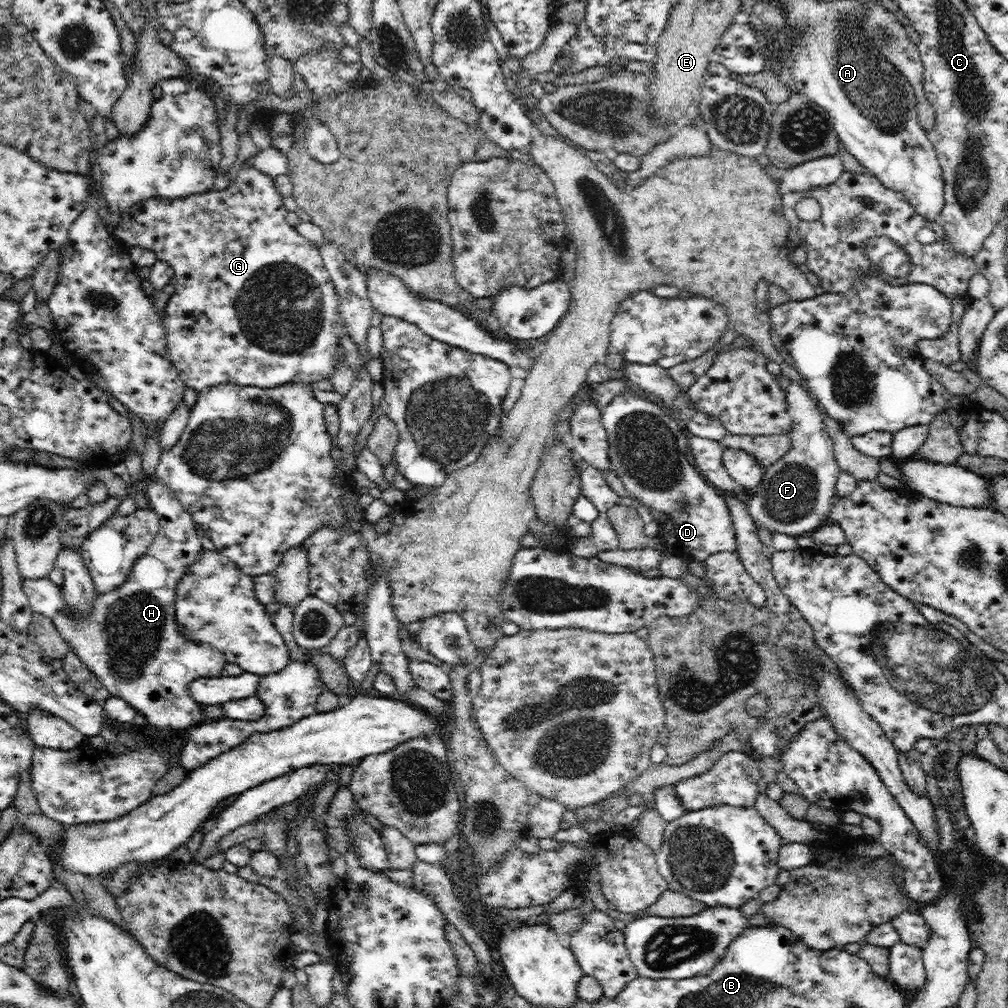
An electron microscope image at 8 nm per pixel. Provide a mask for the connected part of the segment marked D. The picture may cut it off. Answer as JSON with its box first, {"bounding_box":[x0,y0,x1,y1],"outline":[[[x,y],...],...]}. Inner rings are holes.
{"bounding_box":[601,392,736,561],"outline":[[[631,392],[628,394],[618,394],[609,402],[608,406],[601,412],[602,423],[606,433],[608,433],[608,457],[610,457],[611,470],[614,470],[615,474],[622,480],[624,488],[631,494],[631,497],[637,503],[645,505],[646,507],[653,508],[658,512],[661,512],[665,516],[665,519],[658,523],[657,540],[664,543],[666,553],[679,557],[686,561],[706,561],[712,554],[718,552],[730,552],[736,554],[736,533],[734,533],[734,525],[732,525],[732,517],[730,517],[730,511],[726,506],[726,501],[721,495],[721,492],[710,484],[703,474],[696,468],[696,465],[692,462],[691,455],[689,454],[689,434],[686,429],[681,426],[678,420],[670,414],[668,411],[664,411],[664,407],[661,403],[656,403],[650,398],[644,398],[643,396],[636,396]]]}

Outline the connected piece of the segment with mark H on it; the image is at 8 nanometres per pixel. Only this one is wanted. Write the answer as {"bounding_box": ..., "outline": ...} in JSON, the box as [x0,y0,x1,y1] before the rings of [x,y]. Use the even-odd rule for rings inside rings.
{"bounding_box":[22,480,228,734],"outline":[[[150,480],[147,484],[147,495],[151,509],[159,515],[158,534],[155,534],[148,552],[140,557],[132,567],[131,574],[123,585],[109,593],[98,593],[92,608],[81,617],[72,617],[65,609],[64,595],[59,585],[50,578],[26,580],[22,578],[22,589],[30,601],[33,612],[51,618],[62,638],[69,644],[80,660],[93,672],[93,675],[103,684],[109,694],[125,700],[136,709],[137,714],[147,720],[147,728],[155,731],[178,732],[185,734],[192,726],[205,722],[202,715],[202,705],[192,699],[188,686],[196,678],[207,676],[216,678],[222,675],[228,659],[219,650],[210,645],[200,645],[180,633],[176,624],[176,586],[190,566],[200,559],[205,549],[198,539],[196,523],[192,515],[180,504],[173,492],[159,480]]]}

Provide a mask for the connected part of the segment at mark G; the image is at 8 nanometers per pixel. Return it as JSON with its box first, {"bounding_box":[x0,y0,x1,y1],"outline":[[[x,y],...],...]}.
{"bounding_box":[115,165,345,392],"outline":[[[244,165],[238,176],[225,188],[224,192],[212,189],[203,193],[188,195],[184,198],[164,200],[164,198],[149,198],[139,202],[135,209],[120,216],[119,225],[115,226],[115,238],[128,246],[145,248],[156,253],[156,256],[168,262],[175,273],[176,292],[170,295],[169,302],[163,315],[163,323],[167,337],[167,350],[172,364],[178,371],[178,377],[187,387],[196,392],[207,391],[213,386],[224,383],[236,383],[242,386],[257,386],[258,388],[272,388],[288,382],[301,382],[304,386],[314,386],[320,380],[330,379],[334,368],[345,362],[345,353],[339,344],[344,330],[343,316],[339,312],[340,300],[336,293],[334,282],[326,271],[319,248],[286,221],[287,210],[283,197],[274,187],[274,178],[260,171],[252,165]]]}

